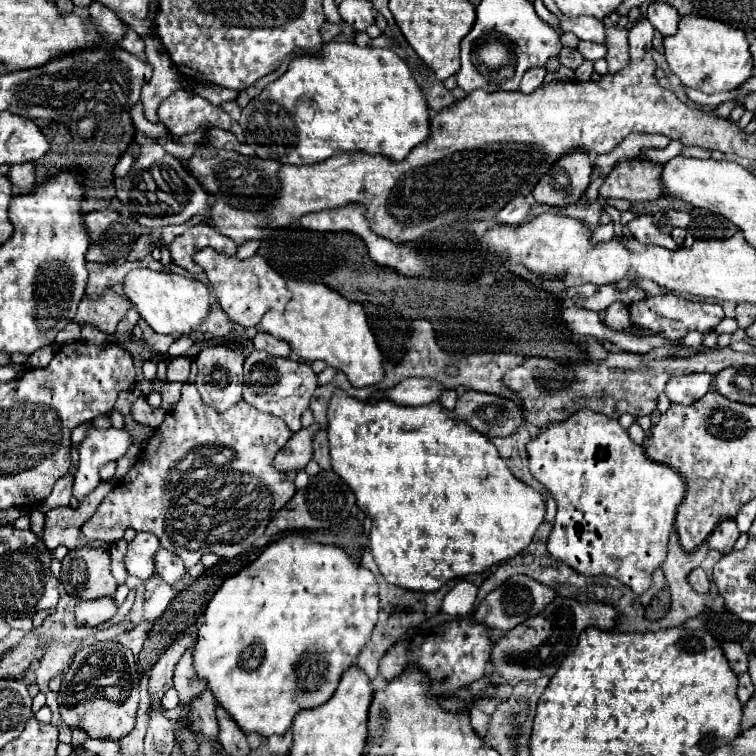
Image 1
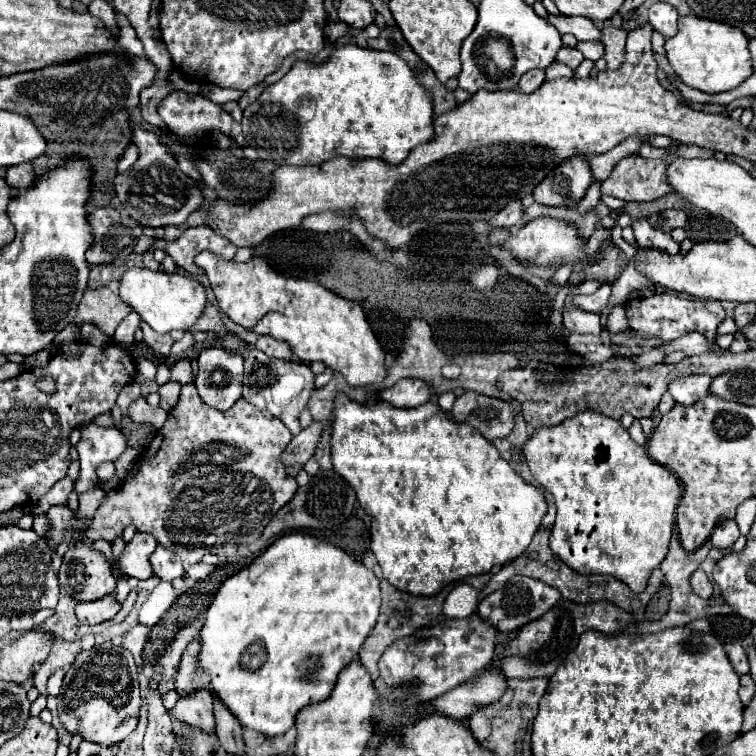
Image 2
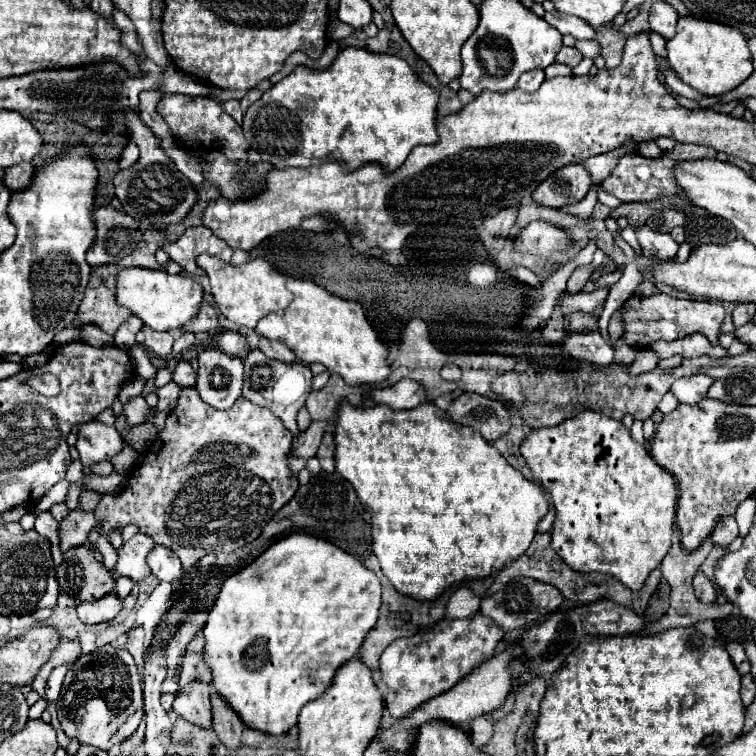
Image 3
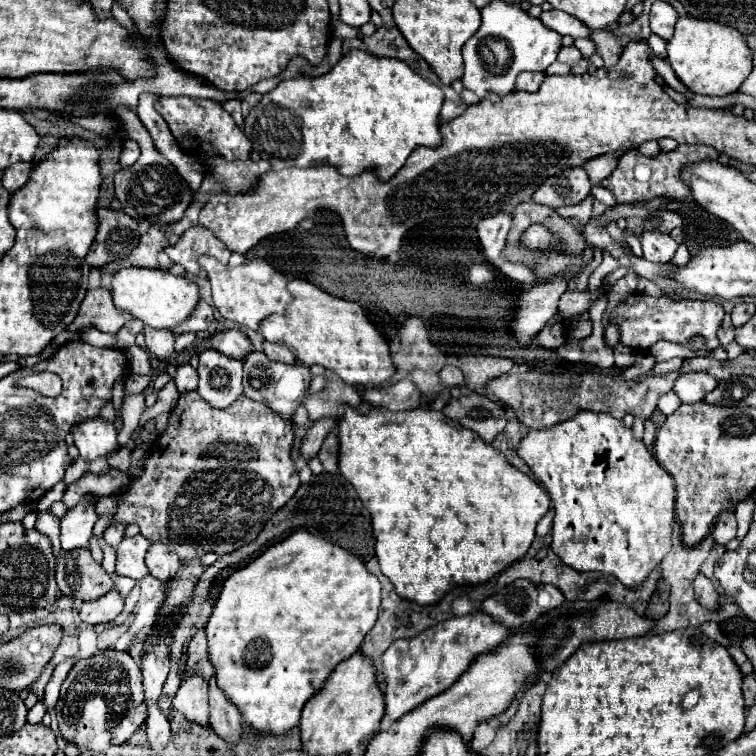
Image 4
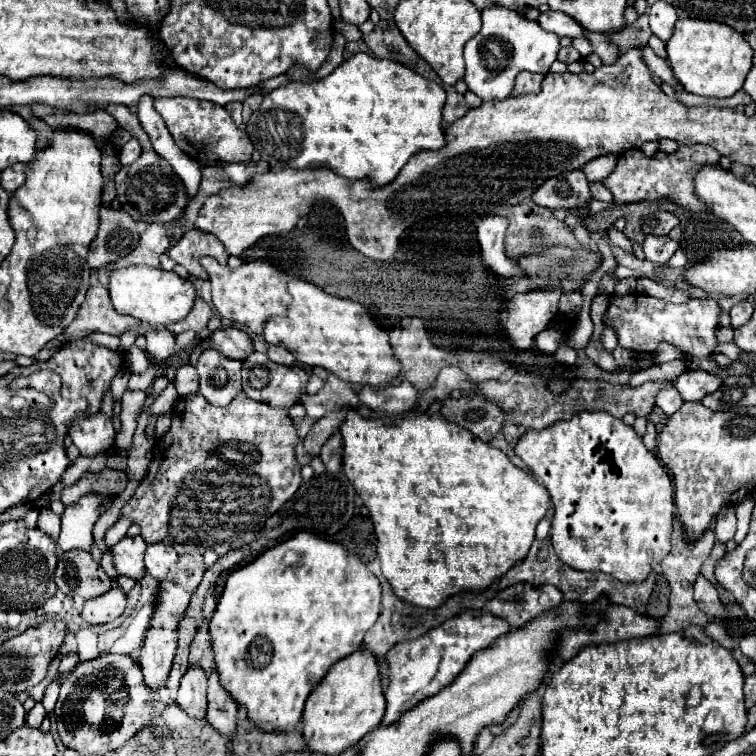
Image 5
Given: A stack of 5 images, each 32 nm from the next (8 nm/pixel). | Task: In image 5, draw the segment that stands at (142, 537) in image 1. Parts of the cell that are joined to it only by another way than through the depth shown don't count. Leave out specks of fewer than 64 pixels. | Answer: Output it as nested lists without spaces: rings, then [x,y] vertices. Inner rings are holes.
[[[124,536],[116,546],[110,548],[116,572],[126,574],[126,576],[134,576],[134,578],[144,576],[146,574],[144,550],[146,550],[146,542],[140,536],[136,536],[136,538]]]

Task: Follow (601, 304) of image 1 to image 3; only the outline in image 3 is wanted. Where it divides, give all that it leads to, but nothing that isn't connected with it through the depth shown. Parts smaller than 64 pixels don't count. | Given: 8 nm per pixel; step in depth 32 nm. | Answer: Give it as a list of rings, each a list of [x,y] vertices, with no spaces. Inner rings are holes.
[[[596,288],[594,292],[576,292],[564,294],[562,298],[562,314],[570,316],[572,312],[592,312],[598,304],[602,304],[608,296],[608,288]]]

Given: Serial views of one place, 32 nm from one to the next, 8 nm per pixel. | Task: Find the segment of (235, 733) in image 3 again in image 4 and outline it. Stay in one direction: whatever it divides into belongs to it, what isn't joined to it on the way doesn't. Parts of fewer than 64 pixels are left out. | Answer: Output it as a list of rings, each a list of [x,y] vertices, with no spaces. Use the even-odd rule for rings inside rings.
[[[214,676],[208,682],[208,698],[210,698],[210,718],[208,718],[208,724],[228,744],[236,744],[236,740],[240,740],[240,730],[242,730],[242,720],[240,718],[242,716],[234,708],[234,704],[224,696],[224,692],[220,692]]]

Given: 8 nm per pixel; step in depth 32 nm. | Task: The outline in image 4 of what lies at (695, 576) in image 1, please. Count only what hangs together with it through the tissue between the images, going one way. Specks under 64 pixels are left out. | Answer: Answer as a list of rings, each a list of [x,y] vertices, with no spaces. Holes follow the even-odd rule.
[[[704,574],[696,576],[696,580],[694,580],[694,594],[696,594],[698,604],[704,606],[706,610],[718,610],[720,608],[718,592],[716,592],[714,584]]]

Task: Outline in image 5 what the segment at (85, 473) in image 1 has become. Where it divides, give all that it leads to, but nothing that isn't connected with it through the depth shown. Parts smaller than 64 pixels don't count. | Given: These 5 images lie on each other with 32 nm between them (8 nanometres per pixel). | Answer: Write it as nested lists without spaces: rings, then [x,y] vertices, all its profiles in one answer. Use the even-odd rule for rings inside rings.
[[[96,412],[96,416],[78,416],[68,426],[68,434],[80,454],[88,458],[108,450],[116,436],[112,420],[104,412]]]

